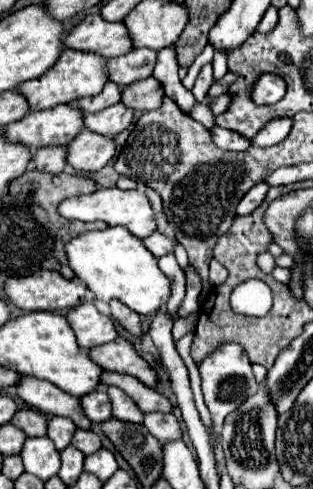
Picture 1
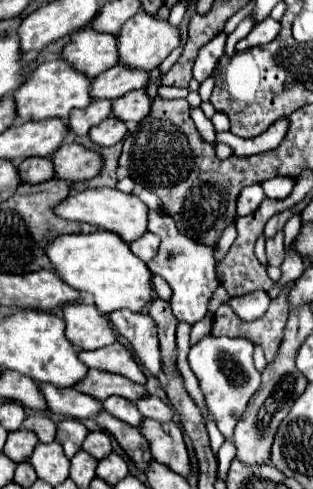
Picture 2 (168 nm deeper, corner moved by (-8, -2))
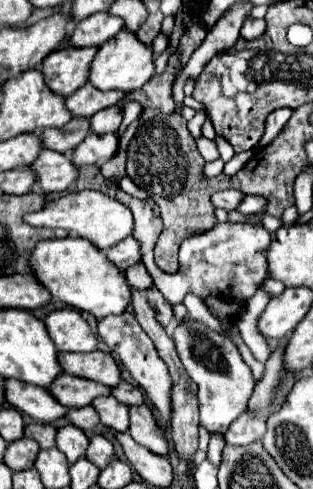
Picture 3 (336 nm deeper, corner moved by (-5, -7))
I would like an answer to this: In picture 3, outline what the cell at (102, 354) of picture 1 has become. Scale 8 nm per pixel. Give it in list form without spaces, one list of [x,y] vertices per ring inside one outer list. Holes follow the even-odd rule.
[[[95,350],[89,354],[61,352],[59,362],[65,372],[95,380],[95,382],[111,386],[111,388],[115,388],[123,380],[119,366],[109,352],[101,352],[101,350]]]

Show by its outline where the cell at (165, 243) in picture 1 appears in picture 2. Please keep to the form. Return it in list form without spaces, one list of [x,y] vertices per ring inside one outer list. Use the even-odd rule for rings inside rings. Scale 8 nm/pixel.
[[[146,231],[140,239],[136,239],[136,241],[130,243],[130,249],[132,249],[132,253],[138,259],[142,259],[144,263],[148,263],[152,259],[152,255],[156,255],[156,245],[160,245],[160,241],[156,239],[156,235],[152,235],[152,233]]]

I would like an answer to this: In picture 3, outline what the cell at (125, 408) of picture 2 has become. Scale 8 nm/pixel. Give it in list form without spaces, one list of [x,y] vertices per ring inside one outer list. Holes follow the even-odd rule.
[[[101,396],[93,400],[93,408],[99,412],[101,424],[109,426],[115,432],[129,430],[129,408],[115,400],[113,396]]]

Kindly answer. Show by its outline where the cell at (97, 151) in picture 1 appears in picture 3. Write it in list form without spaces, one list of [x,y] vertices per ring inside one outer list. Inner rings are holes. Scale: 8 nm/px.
[[[47,148],[39,154],[39,158],[31,164],[37,174],[37,184],[45,194],[61,192],[77,182],[79,170],[77,166],[63,156],[61,152],[49,152]]]

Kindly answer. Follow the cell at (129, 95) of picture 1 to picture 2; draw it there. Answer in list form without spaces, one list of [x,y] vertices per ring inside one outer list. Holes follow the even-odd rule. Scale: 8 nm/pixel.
[[[144,89],[130,91],[128,95],[112,101],[112,115],[120,121],[142,121],[144,115],[150,111],[150,97]]]

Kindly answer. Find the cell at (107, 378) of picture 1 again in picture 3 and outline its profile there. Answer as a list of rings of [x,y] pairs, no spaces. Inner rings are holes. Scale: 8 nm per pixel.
[[[61,374],[53,386],[49,386],[49,392],[69,408],[85,408],[85,406],[71,406],[71,404],[91,404],[97,396],[111,396],[111,388],[97,384],[93,380],[85,380],[73,374]]]

